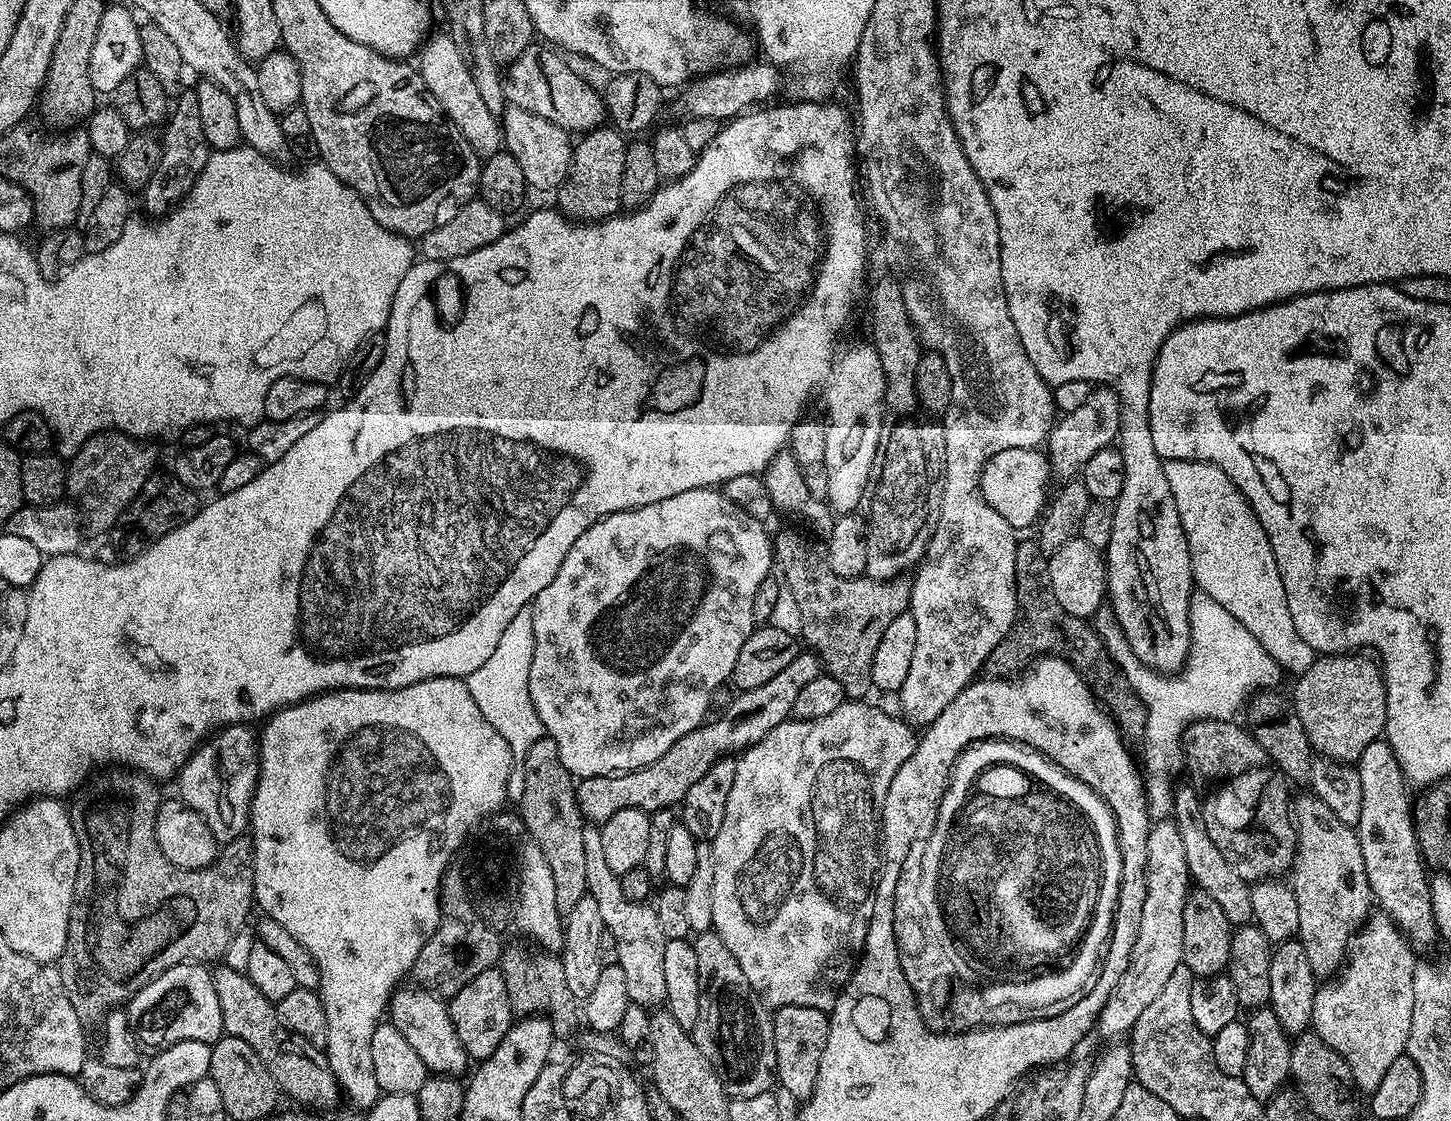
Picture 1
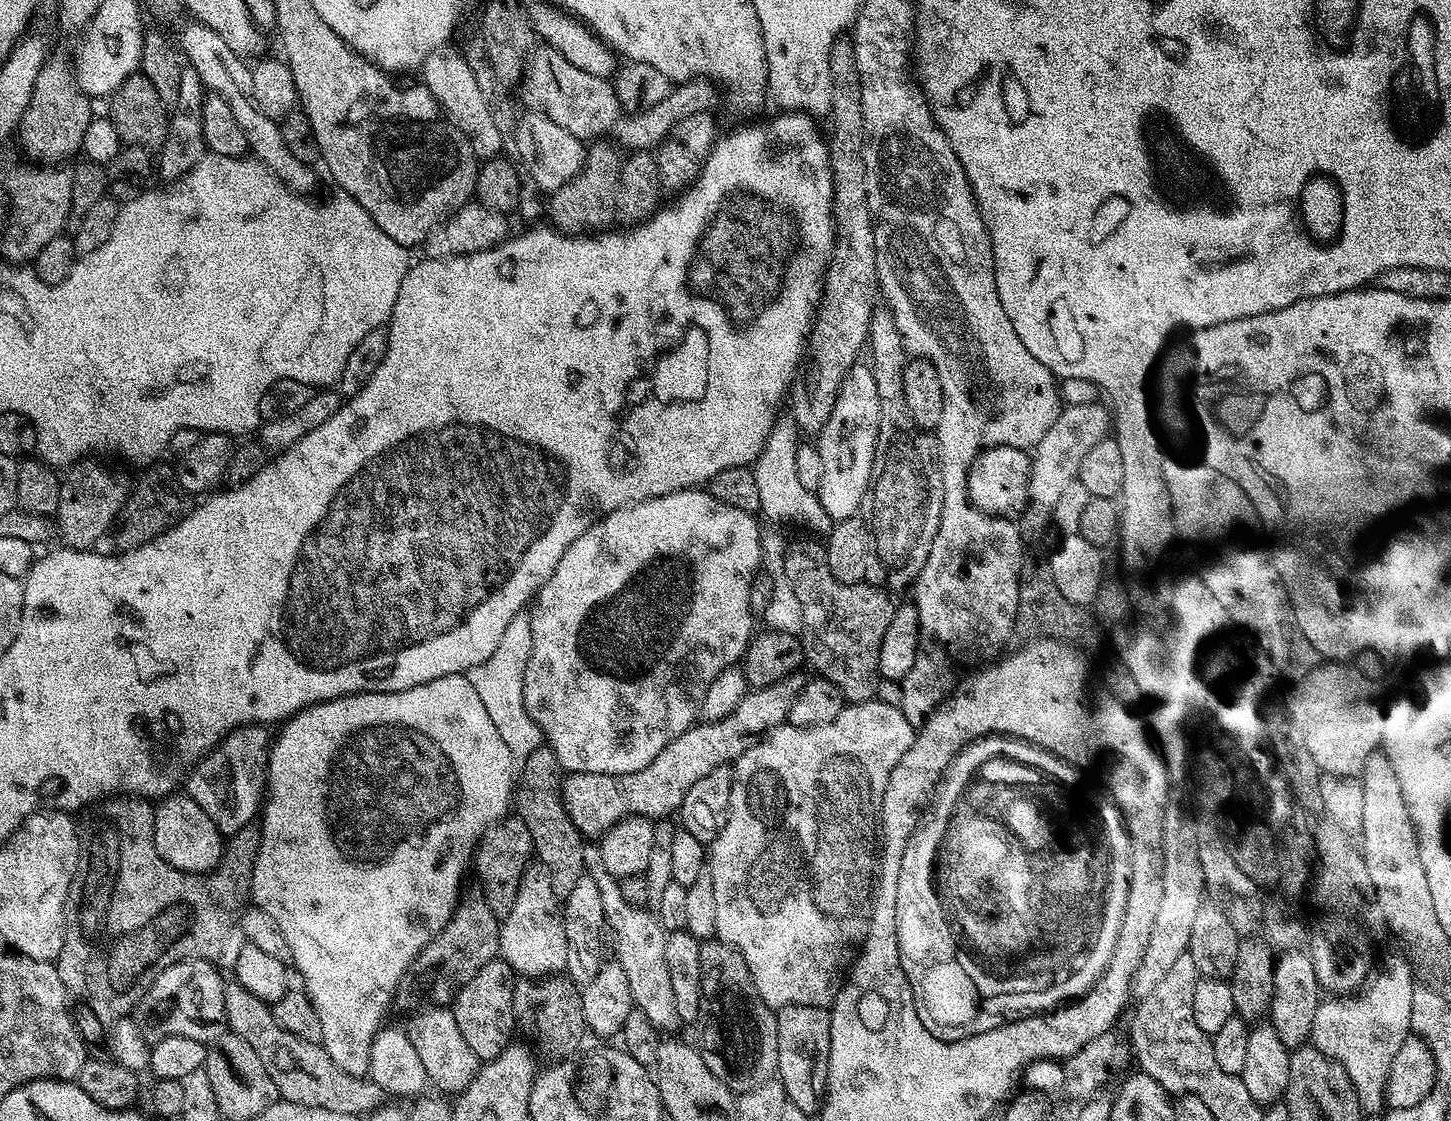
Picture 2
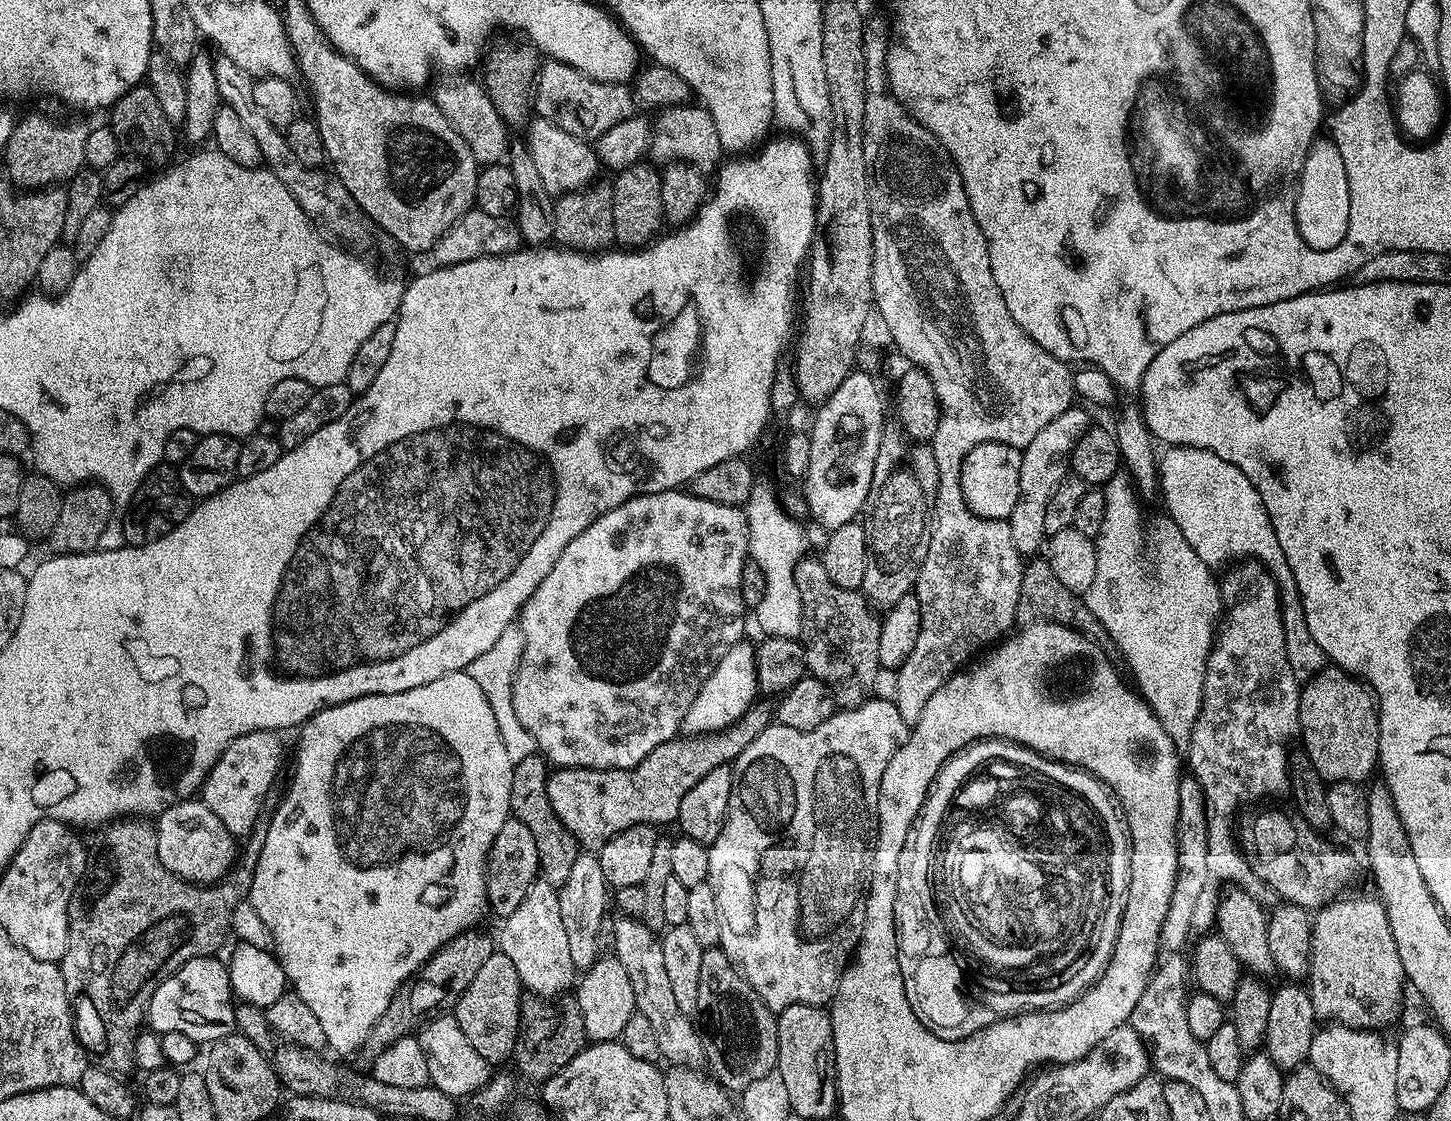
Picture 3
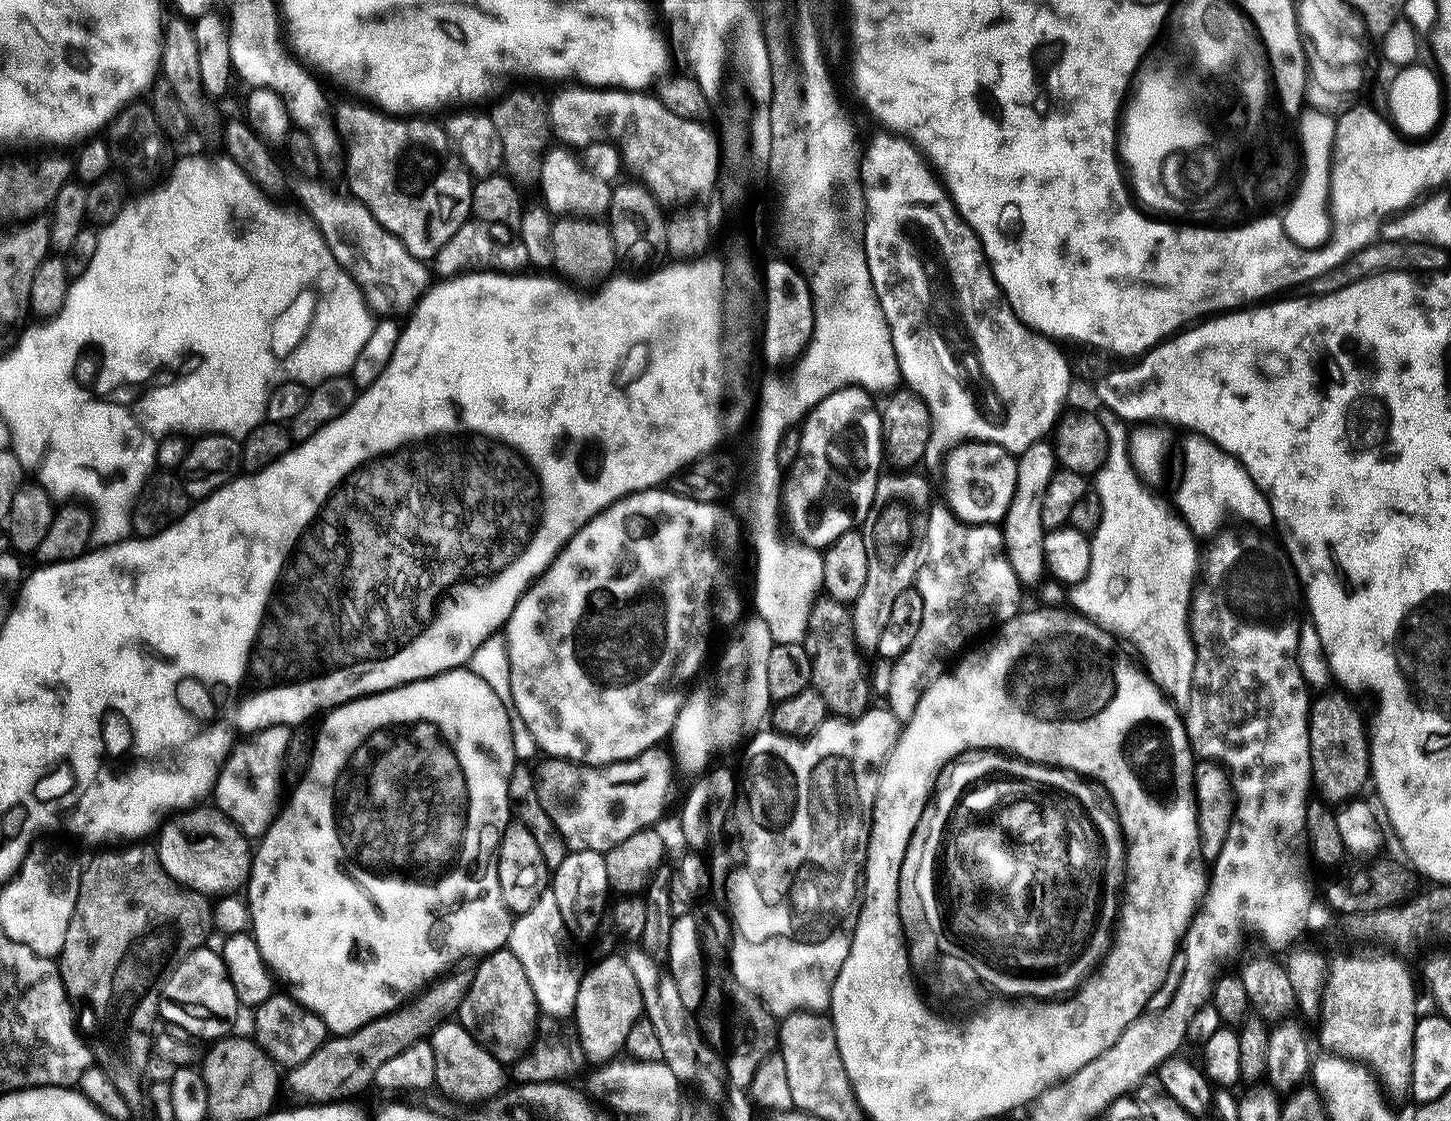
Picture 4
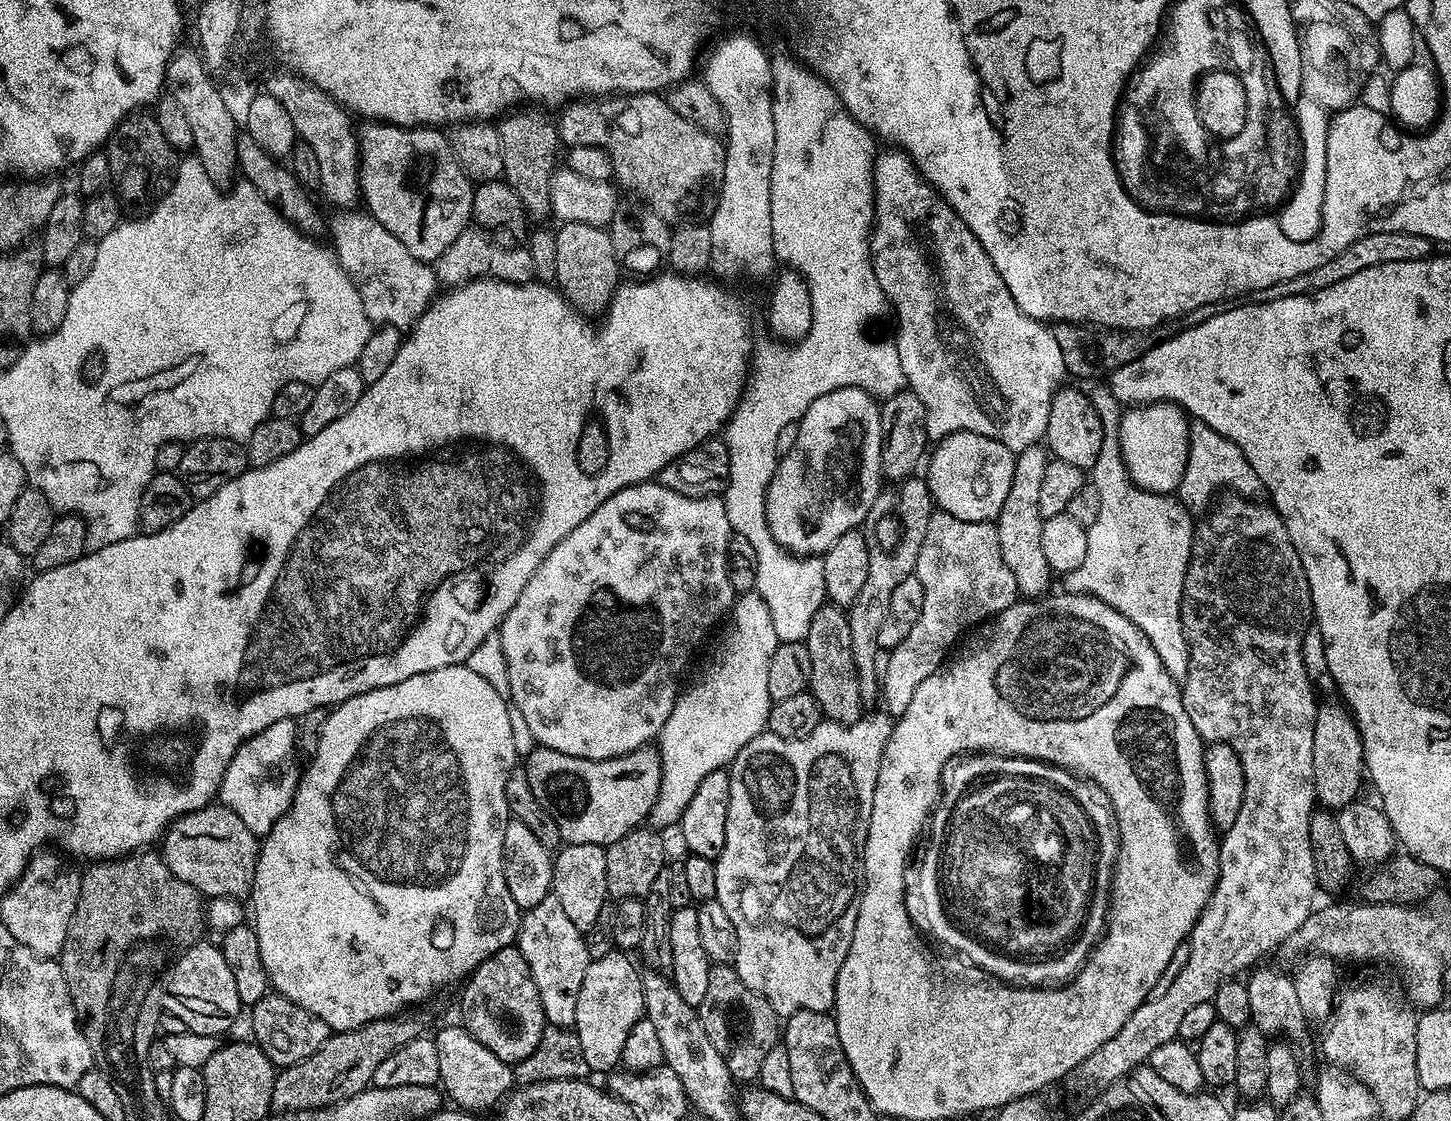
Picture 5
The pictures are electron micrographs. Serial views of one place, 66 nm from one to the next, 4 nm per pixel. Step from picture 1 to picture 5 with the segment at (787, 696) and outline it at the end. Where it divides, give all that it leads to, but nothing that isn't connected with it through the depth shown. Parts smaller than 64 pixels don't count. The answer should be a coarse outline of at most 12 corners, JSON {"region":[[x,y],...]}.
{"region":[[533,747],[523,761],[564,844],[643,825],[660,754],[587,760]]}

